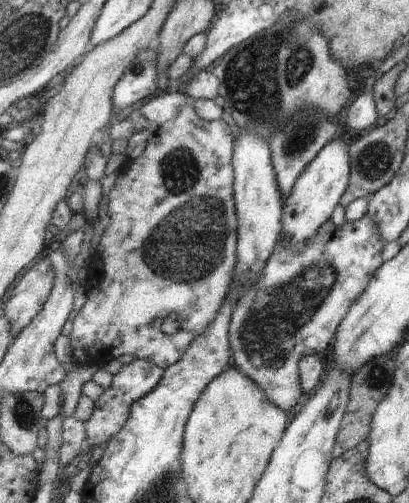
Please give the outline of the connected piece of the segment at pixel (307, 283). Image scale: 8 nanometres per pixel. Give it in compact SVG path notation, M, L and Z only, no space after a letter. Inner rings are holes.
M363 215L362 218L354 222L346 222L342 227L334 226L329 220L321 225L321 228L314 234L311 242L308 244L306 249L301 253L293 253L288 250L288 247L282 244L282 238L274 248L273 254L269 257L266 265L261 271L258 280L252 284L251 287L247 288L247 292L242 295L237 302L230 318L228 326L228 339L230 344L230 352L233 356L233 362L237 366L238 370L241 371L245 376L248 376L252 381L257 383L257 386L266 394L266 397L281 410L286 413L293 414L298 407L305 400L304 392L300 385L300 376L298 373L298 362L300 358L310 354L321 354L326 355L331 344L333 343L336 328L339 323L343 320L345 313L348 308L363 294L363 291L367 288L369 281L373 278L375 271L383 264L381 259L381 252L385 243L382 238L378 235L377 227L373 224L372 218L368 215Z

